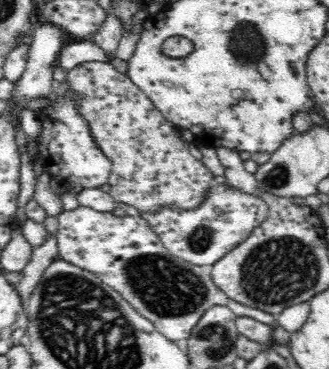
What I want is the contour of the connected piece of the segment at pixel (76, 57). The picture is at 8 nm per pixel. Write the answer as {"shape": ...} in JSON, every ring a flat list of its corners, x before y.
{"shape":[[83,39,82,41,71,41,70,44,62,48,58,56,57,65,69,72,71,69,81,65,81,63,89,63,91,61,103,63,109,62,110,58,95,42]]}

